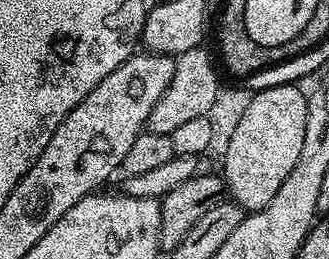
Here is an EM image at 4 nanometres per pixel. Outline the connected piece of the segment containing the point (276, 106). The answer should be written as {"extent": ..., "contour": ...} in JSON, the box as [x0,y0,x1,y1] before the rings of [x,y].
{"extent":[222,83,308,213],"contour":[[[293,83],[253,92],[252,102],[245,107],[228,137],[222,170],[226,193],[248,213],[264,209],[278,195],[278,187],[286,183],[286,175],[294,171],[294,163],[298,163],[308,114],[308,93],[299,87]]]}

